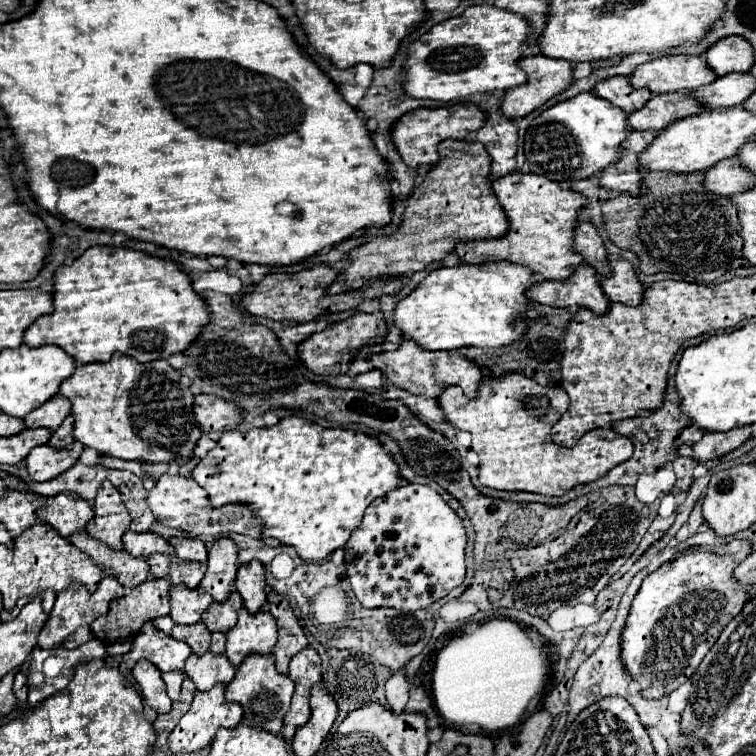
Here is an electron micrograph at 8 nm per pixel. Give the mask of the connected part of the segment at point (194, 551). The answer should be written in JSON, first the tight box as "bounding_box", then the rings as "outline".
{"bounding_box":[173,538,207,562],"outline":[[[175,538],[173,546],[175,554],[183,560],[197,560],[197,562],[207,560],[207,546],[199,538]]]}

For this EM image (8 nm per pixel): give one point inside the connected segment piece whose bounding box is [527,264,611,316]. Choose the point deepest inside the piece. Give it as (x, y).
(583, 290)

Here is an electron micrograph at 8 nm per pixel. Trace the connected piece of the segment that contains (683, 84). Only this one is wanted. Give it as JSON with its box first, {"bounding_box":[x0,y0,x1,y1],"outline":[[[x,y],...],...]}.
{"bounding_box":[631,56,717,94],"outline":[[[661,56],[641,64],[631,74],[635,88],[649,88],[653,94],[697,90],[717,80],[703,56]]]}

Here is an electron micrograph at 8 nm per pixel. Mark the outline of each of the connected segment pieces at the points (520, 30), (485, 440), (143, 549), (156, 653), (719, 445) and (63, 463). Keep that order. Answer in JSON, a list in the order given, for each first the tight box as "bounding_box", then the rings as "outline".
[{"bounding_box":[403,4,531,102],"outline":[[[489,4],[471,6],[461,16],[437,24],[421,40],[409,46],[409,60],[405,66],[403,86],[407,94],[413,98],[431,98],[443,102],[477,92],[495,92],[495,90],[509,90],[521,86],[527,82],[527,74],[523,68],[519,68],[519,60],[523,58],[523,46],[527,44],[529,34],[531,34],[531,24],[525,16]]]},{"bounding_box":[439,374,633,496],"outline":[[[507,374],[495,380],[483,380],[479,386],[479,396],[473,400],[469,400],[457,386],[447,388],[439,396],[439,404],[447,416],[447,422],[451,422],[457,430],[471,432],[473,450],[481,456],[479,480],[483,486],[489,486],[495,490],[521,490],[521,492],[535,492],[545,496],[563,496],[579,484],[589,484],[605,476],[611,468],[629,460],[633,454],[633,442],[611,428],[599,428],[599,430],[587,432],[573,448],[557,446],[549,438],[549,434],[551,434],[551,426],[555,426],[557,420],[569,408],[569,396],[559,386],[557,388],[539,386],[535,380],[525,378],[523,374]]]},{"bounding_box":[123,532,173,558],"outline":[[[125,532],[123,534],[123,544],[125,550],[129,550],[131,556],[141,556],[147,558],[155,552],[163,552],[163,554],[173,554],[173,546],[159,534],[153,532]]]},{"bounding_box":[123,622,191,672],"outline":[[[145,622],[145,626],[135,634],[131,650],[123,654],[123,660],[127,662],[131,658],[131,662],[137,662],[143,658],[153,662],[161,672],[173,672],[183,670],[189,654],[191,648],[185,642],[163,634],[153,626],[153,622]]]},{"bounding_box":[693,426,751,462],"outline":[[[751,426],[733,428],[729,432],[709,432],[703,436],[701,442],[693,444],[693,458],[705,462],[713,458],[721,458],[733,450],[737,450],[741,444],[745,444],[751,436]]]},{"bounding_box":[25,442,85,482],"outline":[[[73,442],[69,444],[69,448],[63,448],[63,450],[57,450],[53,446],[37,446],[33,448],[33,452],[29,452],[29,456],[25,458],[25,464],[33,480],[37,482],[53,480],[79,460],[83,448],[85,446],[81,442]]]}]

